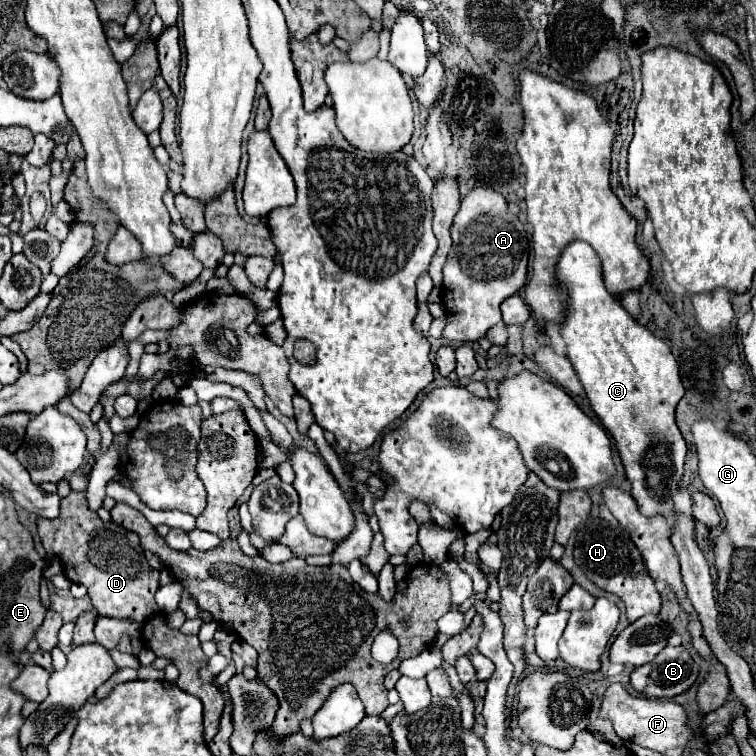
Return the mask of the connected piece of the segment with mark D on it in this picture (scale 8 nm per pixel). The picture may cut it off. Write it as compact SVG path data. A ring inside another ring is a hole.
M72 490L61 499L58 518L38 518L38 536L42 546L46 554L60 558L68 580L88 588L92 606L100 616L128 616L136 622L146 622L158 612L154 594L160 586L160 574L148 566L138 536L114 522L104 522L96 512L88 510L84 496L84 492Z

